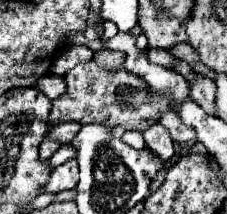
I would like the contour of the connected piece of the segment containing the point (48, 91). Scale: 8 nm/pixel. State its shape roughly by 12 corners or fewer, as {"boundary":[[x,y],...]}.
{"boundary":[[45,75],[37,83],[53,101],[65,93],[59,75]]}

